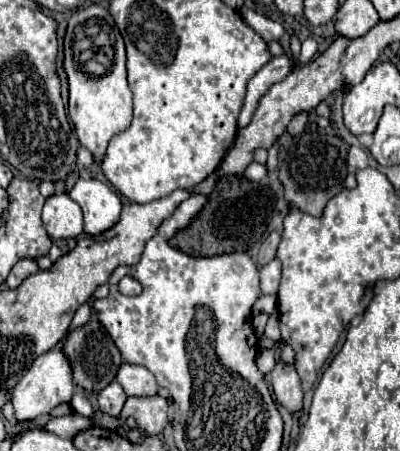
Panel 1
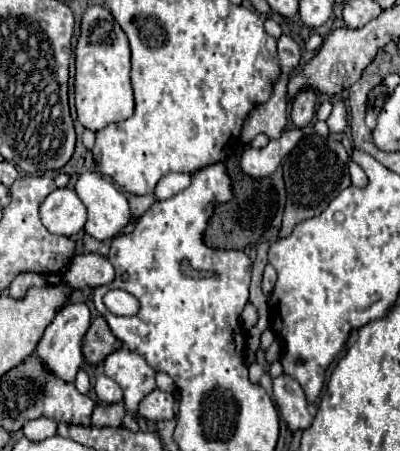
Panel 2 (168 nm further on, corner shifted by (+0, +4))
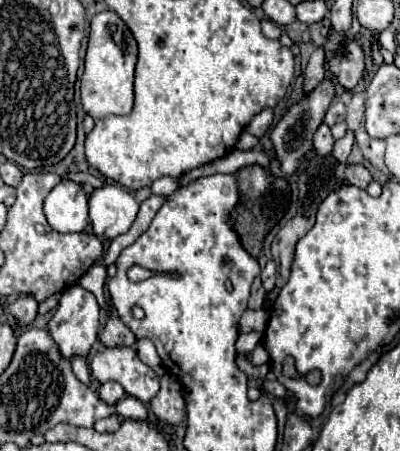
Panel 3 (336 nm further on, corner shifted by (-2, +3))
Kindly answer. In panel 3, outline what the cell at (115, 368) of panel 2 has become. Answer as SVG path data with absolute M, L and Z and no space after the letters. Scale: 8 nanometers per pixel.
M104 347L92 357L90 375L98 383L118 381L130 397L142 403L152 401L160 389L158 375L138 359L134 347Z

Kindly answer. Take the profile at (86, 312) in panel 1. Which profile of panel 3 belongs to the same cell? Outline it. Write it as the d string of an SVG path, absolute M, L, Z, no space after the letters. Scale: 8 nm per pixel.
M72 285L68 287L62 297L60 297L60 305L56 309L56 315L52 317L52 321L48 323L48 329L54 337L54 341L58 343L62 355L66 359L70 359L74 353L86 357L88 355L88 349L92 347L92 343L96 341L98 337L98 329L100 329L100 323L98 323L98 315L100 315L100 307L98 307L98 301L96 297L86 291L84 287L80 285Z

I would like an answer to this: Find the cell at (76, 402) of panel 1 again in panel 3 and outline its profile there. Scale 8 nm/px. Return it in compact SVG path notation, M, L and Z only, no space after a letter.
M72 355L72 367L74 367L74 375L82 381L82 383L90 383L90 373L88 373L88 365L86 365L86 359L80 357L80 355Z

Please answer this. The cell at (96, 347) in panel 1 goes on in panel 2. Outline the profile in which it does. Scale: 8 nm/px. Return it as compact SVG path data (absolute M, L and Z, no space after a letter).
M98 316L84 340L82 340L82 354L84 354L84 360L90 364L90 366L100 366L108 354L112 354L114 350L122 348L122 342L112 334L112 330L108 328L106 320L102 316Z

